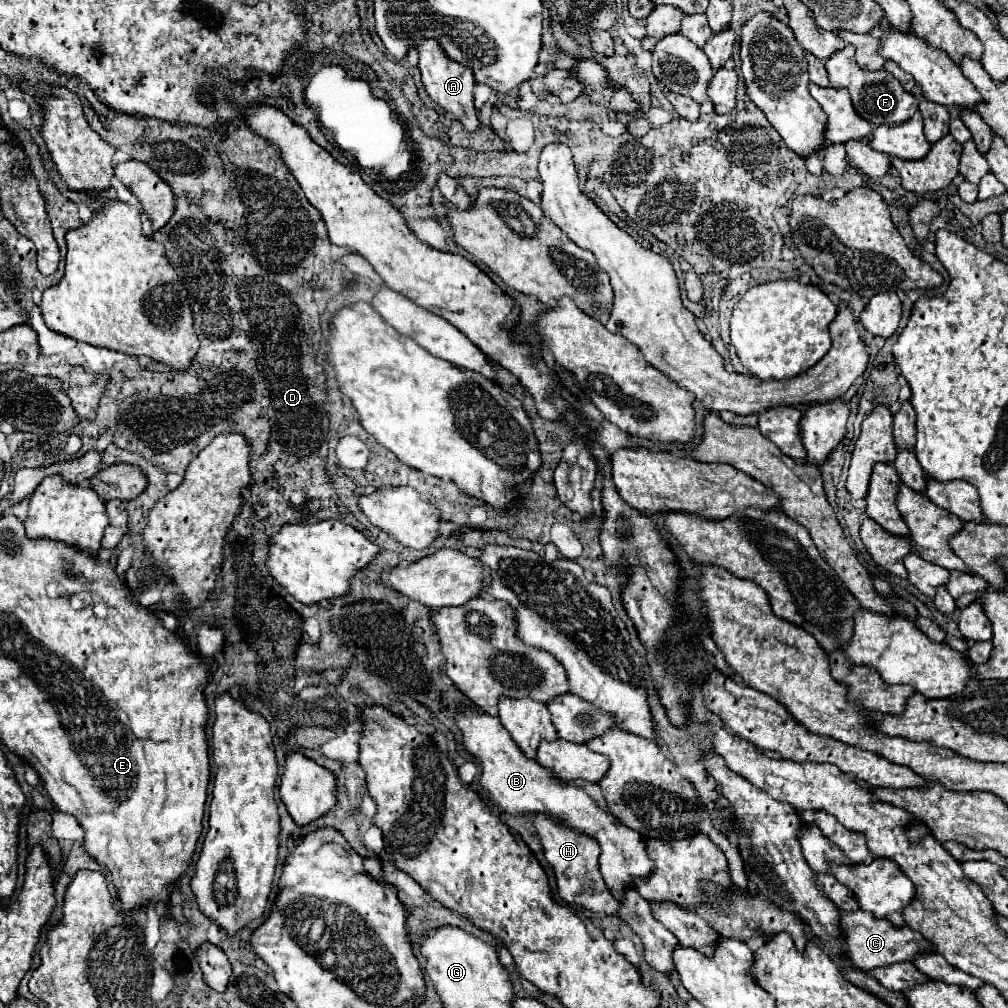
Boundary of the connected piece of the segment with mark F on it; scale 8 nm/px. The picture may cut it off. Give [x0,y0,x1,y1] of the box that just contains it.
[826,45,918,125]

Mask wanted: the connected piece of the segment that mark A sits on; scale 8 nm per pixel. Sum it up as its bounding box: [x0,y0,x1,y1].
[418,41,480,131]

